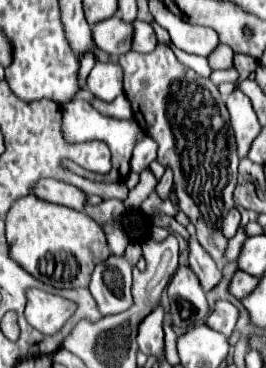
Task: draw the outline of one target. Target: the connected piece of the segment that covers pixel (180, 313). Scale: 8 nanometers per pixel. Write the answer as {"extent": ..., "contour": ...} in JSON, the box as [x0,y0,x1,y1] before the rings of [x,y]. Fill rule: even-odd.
{"extent":[166,266,210,328],"contour":[[[178,266],[166,292],[170,298],[174,326],[188,328],[190,324],[204,324],[210,308],[206,304],[200,280],[196,280],[194,272],[190,272],[188,266]]]}

